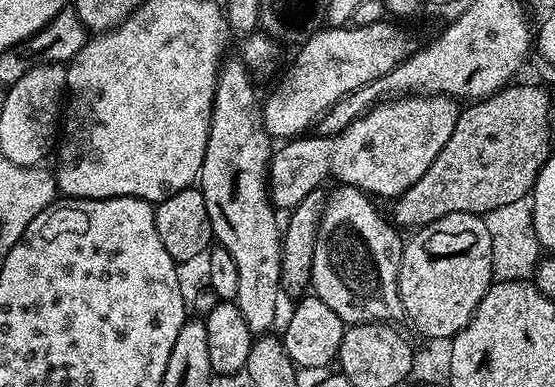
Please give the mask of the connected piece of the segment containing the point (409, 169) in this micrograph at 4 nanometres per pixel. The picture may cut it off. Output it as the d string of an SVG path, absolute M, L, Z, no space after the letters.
M411 94L377 103L363 116L359 116L359 120L343 128L343 132L339 132L333 138L298 136L286 141L274 149L269 160L269 200L278 211L292 211L293 207L298 206L303 200L303 196L307 196L322 185L321 181L329 173L338 178L338 183L354 186L356 190L364 190L366 194L378 199L381 197L394 200L407 192L415 184L415 180L419 180L419 176L427 172L427 168L431 168L431 160L439 156L439 148L443 148L443 144L455 128L458 113L458 103L443 94Z

